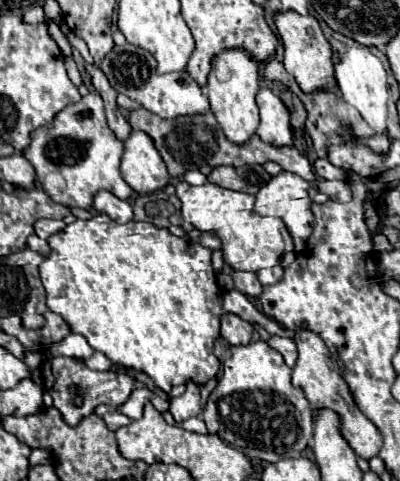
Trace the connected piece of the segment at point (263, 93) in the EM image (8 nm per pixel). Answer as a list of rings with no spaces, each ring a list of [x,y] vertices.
[[[262,87],[256,95],[256,103],[260,109],[258,137],[274,147],[292,147],[294,141],[290,129],[290,113],[284,107],[282,99],[268,87]]]

